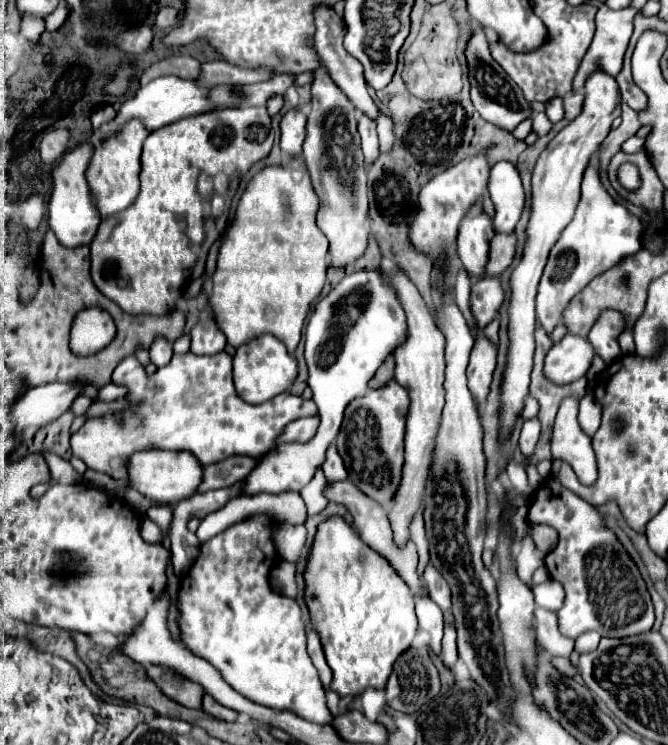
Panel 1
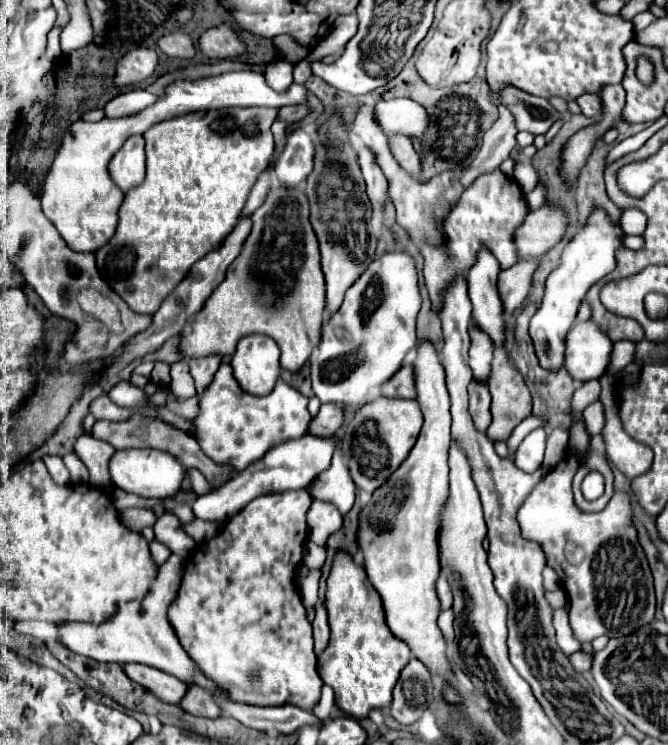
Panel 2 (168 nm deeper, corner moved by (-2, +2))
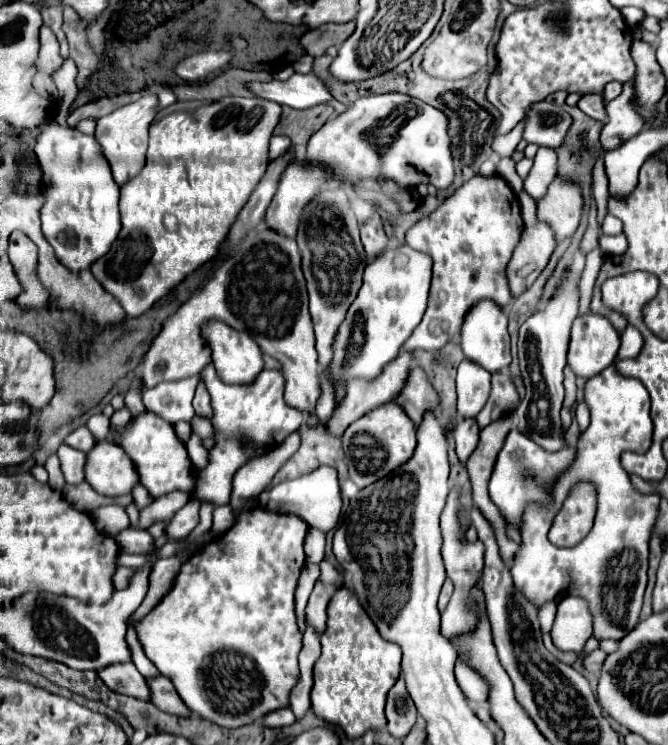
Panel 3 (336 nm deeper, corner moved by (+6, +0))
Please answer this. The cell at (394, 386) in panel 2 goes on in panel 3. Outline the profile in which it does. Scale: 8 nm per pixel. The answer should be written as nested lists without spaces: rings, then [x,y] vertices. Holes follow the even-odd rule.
[[[414,366],[408,374],[408,380],[404,384],[404,388],[400,390],[400,394],[394,398],[396,404],[400,404],[404,408],[404,412],[416,422],[420,424],[422,420],[422,412],[426,408],[438,408],[438,398],[434,396],[434,388],[430,388],[430,382],[426,380],[426,374],[422,372],[422,368]]]

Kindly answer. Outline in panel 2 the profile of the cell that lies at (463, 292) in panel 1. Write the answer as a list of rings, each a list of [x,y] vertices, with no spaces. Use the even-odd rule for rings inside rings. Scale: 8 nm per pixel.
[[[474,324],[470,326],[470,338],[472,338],[472,346],[470,346],[470,360],[468,360],[468,366],[472,368],[472,376],[476,382],[482,382],[482,384],[488,384],[488,378],[490,378],[490,362],[492,362],[492,352],[494,352],[494,346],[490,342],[490,338],[480,332]]]

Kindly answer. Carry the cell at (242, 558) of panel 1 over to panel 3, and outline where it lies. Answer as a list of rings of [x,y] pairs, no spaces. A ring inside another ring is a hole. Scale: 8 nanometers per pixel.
[[[260,506],[242,512],[238,516],[236,524],[230,530],[226,530],[220,538],[214,538],[214,540],[206,542],[204,546],[200,546],[194,552],[194,556],[190,556],[182,564],[182,568],[180,568],[180,572],[174,580],[172,590],[152,608],[152,612],[144,620],[140,620],[136,624],[138,638],[144,646],[146,656],[154,662],[154,666],[160,670],[160,674],[164,674],[172,680],[172,684],[176,686],[184,704],[190,710],[202,714],[202,718],[206,718],[214,724],[220,724],[220,726],[236,728],[236,726],[242,726],[242,724],[252,724],[252,722],[260,720],[262,716],[266,716],[272,710],[290,706],[290,692],[298,684],[298,676],[300,676],[298,652],[302,650],[302,632],[298,630],[296,616],[294,616],[294,590],[296,590],[296,580],[300,576],[300,570],[304,566],[304,548],[302,548],[302,544],[304,544],[306,530],[308,530],[306,522],[296,514],[278,514],[278,512],[270,512],[266,508],[260,508]]]

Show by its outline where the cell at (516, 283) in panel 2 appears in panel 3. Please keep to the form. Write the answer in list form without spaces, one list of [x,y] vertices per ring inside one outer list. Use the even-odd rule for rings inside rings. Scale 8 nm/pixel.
[[[522,190],[518,194],[518,200],[520,200],[522,218],[524,218],[524,232],[522,232],[522,238],[520,238],[516,250],[514,250],[512,260],[508,262],[508,268],[506,268],[508,288],[510,288],[510,292],[512,292],[514,298],[518,298],[524,290],[528,290],[532,286],[532,282],[538,278],[538,274],[542,272],[542,268],[548,264],[548,258],[554,252],[554,248],[556,248],[556,240],[554,240],[554,234],[550,232],[550,228],[546,224],[542,224],[542,222],[536,220],[536,202],[534,202],[534,198],[530,198],[526,194],[526,190]]]

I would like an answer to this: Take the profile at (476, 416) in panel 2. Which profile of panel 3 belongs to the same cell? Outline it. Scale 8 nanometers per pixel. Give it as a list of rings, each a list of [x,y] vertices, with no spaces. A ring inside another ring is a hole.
[[[462,418],[454,430],[454,440],[456,440],[456,454],[462,462],[468,460],[472,450],[478,444],[478,432],[480,426],[474,418]]]

